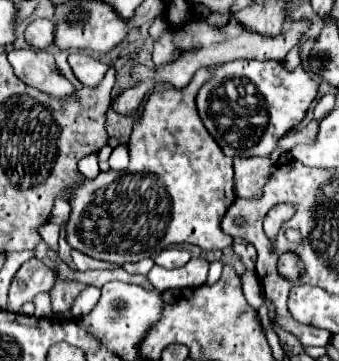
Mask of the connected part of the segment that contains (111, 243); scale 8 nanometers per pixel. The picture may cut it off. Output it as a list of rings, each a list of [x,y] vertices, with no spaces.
[[[201,68],[189,86],[181,90],[167,88],[153,92],[143,102],[129,140],[133,142],[131,164],[125,170],[99,172],[97,178],[83,178],[81,184],[73,184],[73,188],[69,188],[71,214],[65,224],[65,234],[67,244],[73,250],[121,266],[125,262],[151,258],[155,252],[171,244],[195,244],[203,250],[223,250],[231,246],[233,238],[221,230],[221,216],[225,216],[237,198],[233,188],[233,158],[227,158],[221,152],[195,110],[195,94],[201,84],[209,80],[211,70],[213,68]]]

